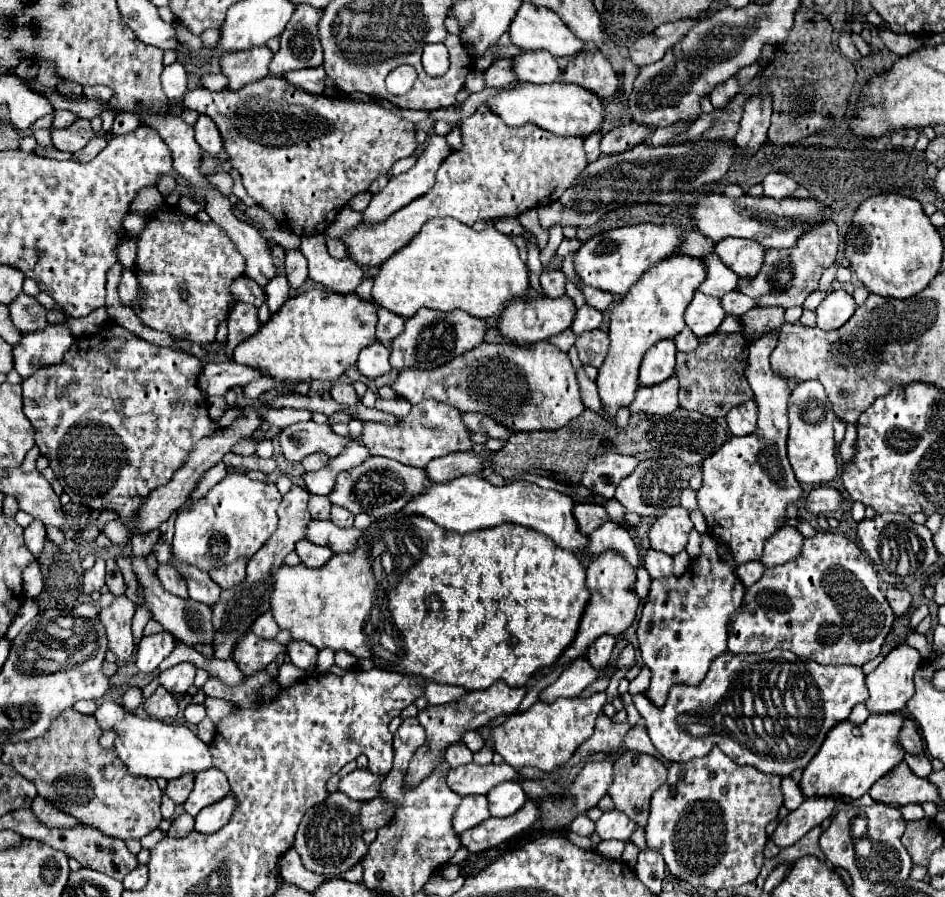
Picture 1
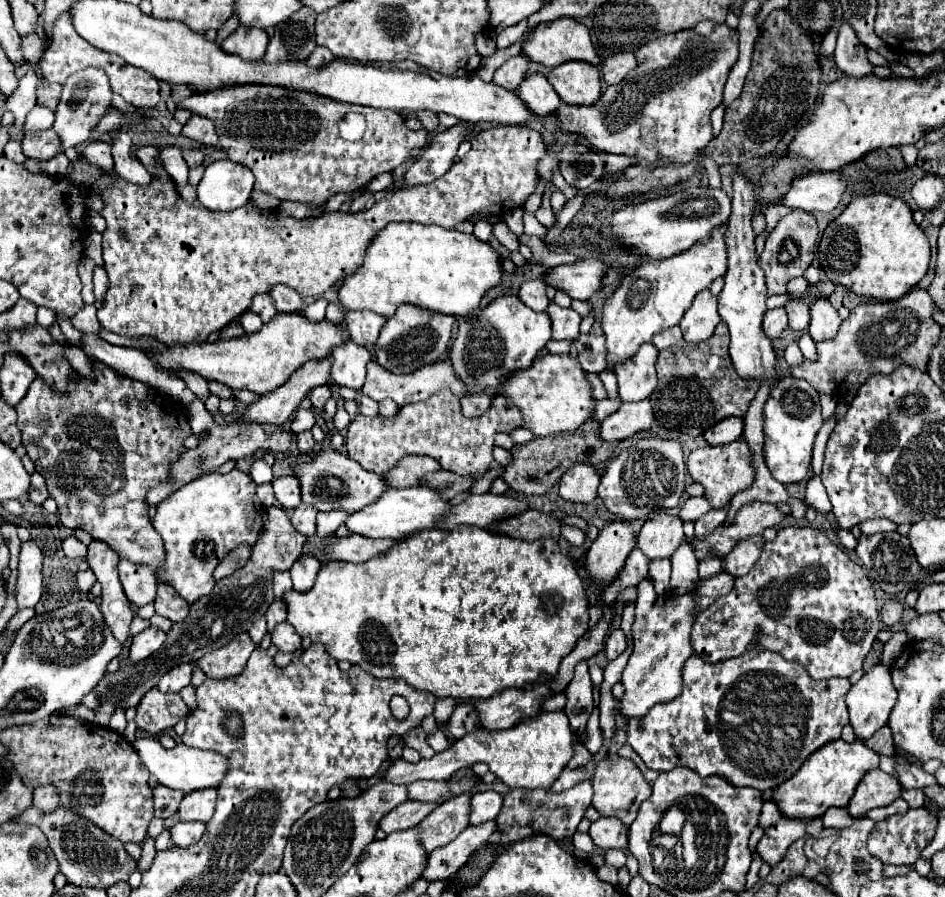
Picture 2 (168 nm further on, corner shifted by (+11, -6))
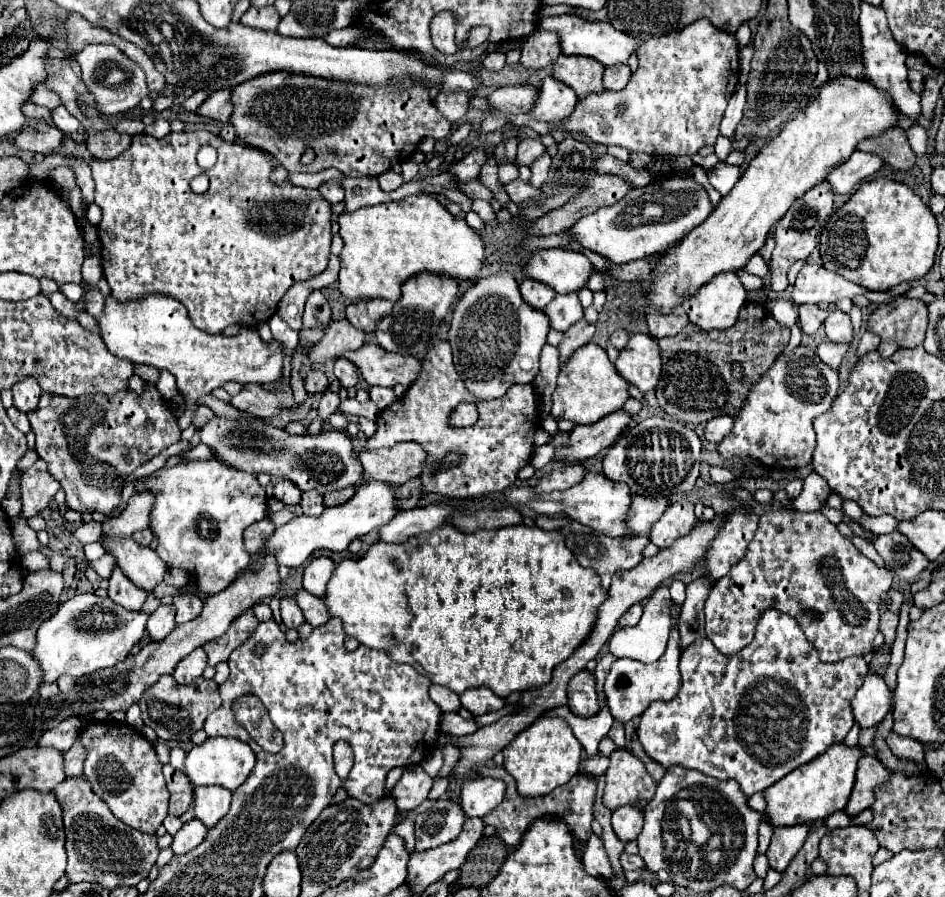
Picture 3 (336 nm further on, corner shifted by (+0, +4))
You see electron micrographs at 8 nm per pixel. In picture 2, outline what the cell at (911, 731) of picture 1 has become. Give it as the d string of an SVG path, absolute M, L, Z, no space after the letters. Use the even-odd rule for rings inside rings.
M887 725L881 727L881 731L877 731L877 735L865 739L863 743L865 743L869 749L873 749L877 755L893 755L893 753L895 753L891 729L889 729Z

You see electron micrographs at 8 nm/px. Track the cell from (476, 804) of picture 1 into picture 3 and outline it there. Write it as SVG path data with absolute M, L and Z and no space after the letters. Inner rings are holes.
M426 799L416 809L416 851L426 851L454 841L466 823L460 801Z

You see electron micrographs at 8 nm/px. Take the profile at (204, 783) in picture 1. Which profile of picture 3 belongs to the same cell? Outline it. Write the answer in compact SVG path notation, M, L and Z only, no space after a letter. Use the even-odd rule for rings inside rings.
M214 785L214 787L196 787L194 789L194 811L196 819L200 819L206 827L214 827L230 807L228 789Z

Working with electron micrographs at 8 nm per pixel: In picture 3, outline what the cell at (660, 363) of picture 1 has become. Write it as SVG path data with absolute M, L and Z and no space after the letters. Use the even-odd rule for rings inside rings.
M634 333L628 339L628 345L620 351L616 361L618 373L642 393L648 393L656 387L662 369L662 357L658 341L646 333Z

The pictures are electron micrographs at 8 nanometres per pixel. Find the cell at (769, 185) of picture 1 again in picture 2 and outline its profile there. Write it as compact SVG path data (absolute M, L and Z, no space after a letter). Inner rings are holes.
M841 173L807 175L791 185L783 197L783 205L803 211L833 211L839 205L847 185L849 181Z

